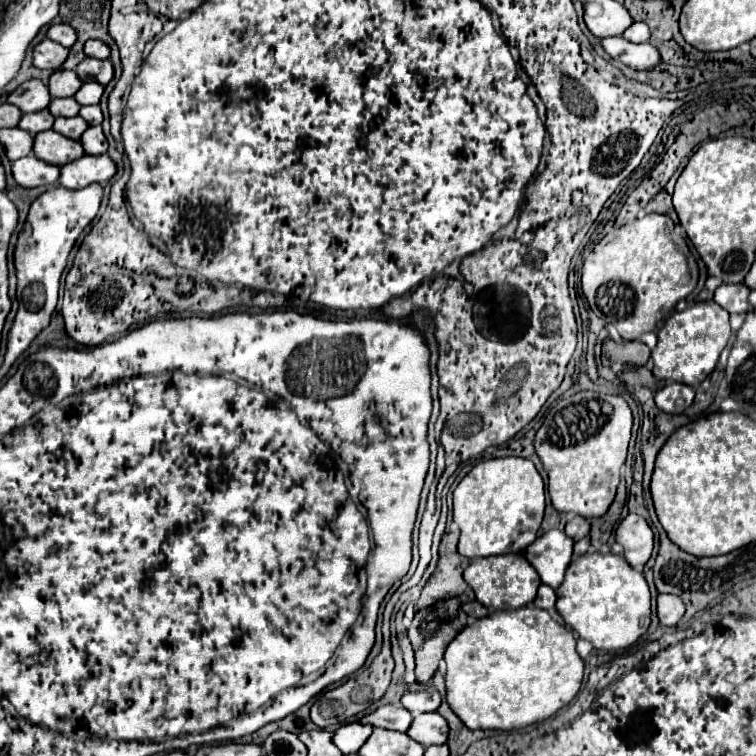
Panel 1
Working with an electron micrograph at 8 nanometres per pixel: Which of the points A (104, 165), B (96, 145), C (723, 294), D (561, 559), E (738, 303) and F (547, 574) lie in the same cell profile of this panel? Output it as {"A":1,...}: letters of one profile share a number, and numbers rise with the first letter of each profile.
{"A":1,"B":2,"C":3,"D":4,"E":3,"F":4}

